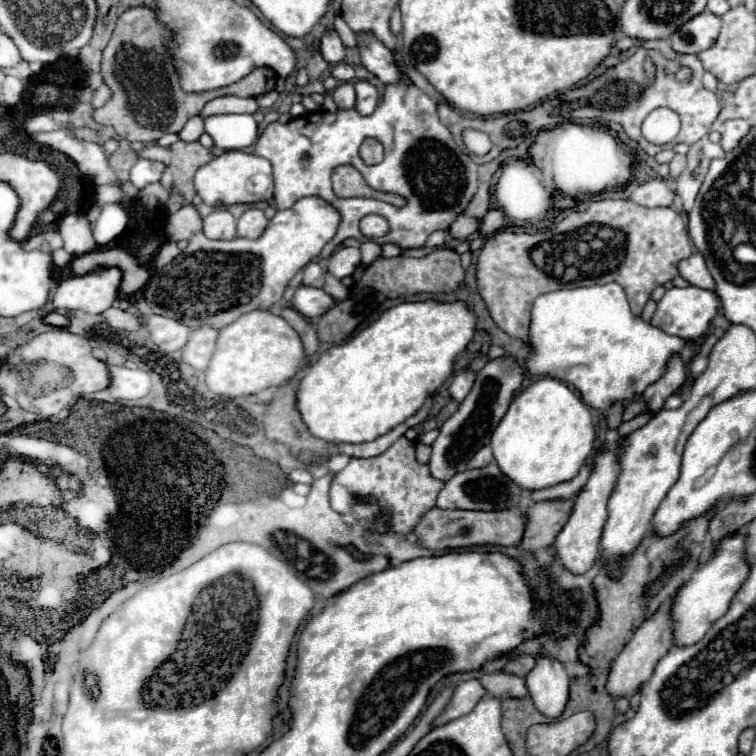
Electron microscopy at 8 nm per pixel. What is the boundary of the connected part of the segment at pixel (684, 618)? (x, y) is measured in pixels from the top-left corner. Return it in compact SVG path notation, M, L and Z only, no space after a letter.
M732 534L714 550L712 558L700 564L692 576L678 588L672 604L672 618L674 618L674 644L694 644L706 632L708 626L720 616L726 614L730 600L734 598L736 590L748 578L750 566L744 562L744 534Z

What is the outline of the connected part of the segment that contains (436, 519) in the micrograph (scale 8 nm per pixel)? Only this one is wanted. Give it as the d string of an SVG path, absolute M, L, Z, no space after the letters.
M428 510L416 528L412 530L418 544L430 550L448 548L472 548L472 546L514 546L520 542L520 530L524 530L524 516L520 510L500 512L472 512L472 510Z

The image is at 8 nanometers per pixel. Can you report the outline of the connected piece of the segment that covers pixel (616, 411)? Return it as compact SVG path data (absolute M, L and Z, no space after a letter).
M614 402L612 406L610 406L610 410L606 412L606 422L608 422L608 426L610 428L618 428L620 426L620 422L622 422L622 408L624 408L624 404L622 402Z

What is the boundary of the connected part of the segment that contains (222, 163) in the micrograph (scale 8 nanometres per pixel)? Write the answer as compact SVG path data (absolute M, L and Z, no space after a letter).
M224 152L212 162L204 164L194 174L196 194L208 206L232 206L232 204L252 204L260 200L270 200L274 182L272 182L272 166L268 160L246 154L246 152Z

